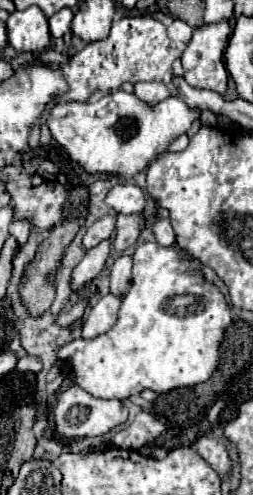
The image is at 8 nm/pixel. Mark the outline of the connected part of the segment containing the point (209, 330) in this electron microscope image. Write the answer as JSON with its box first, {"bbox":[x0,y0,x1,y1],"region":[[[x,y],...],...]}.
{"bbox":[56,243,232,401],"region":[[[142,243],[134,253],[132,287],[122,299],[116,325],[98,337],[78,337],[56,349],[56,359],[70,365],[74,385],[82,387],[100,399],[126,401],[132,395],[140,395],[144,389],[166,393],[176,387],[194,387],[210,379],[218,365],[218,347],[222,343],[226,327],[232,323],[230,307],[218,287],[206,283],[198,273],[196,261],[184,261],[178,245],[160,247],[158,243]]]}

